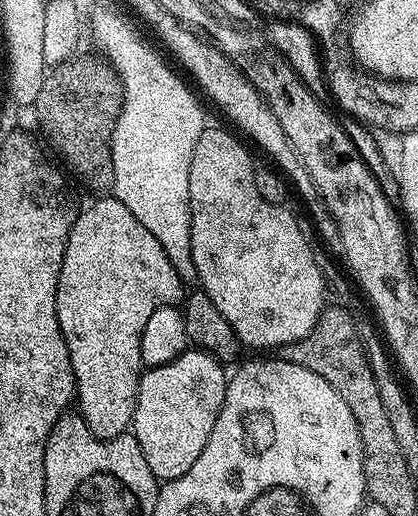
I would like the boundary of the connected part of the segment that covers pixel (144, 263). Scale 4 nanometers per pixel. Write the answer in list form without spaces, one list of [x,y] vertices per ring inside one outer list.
[[[109,196],[97,200],[99,202],[92,203],[86,211],[83,209],[72,224],[68,244],[64,248],[64,264],[60,268],[56,316],[72,360],[77,413],[82,415],[94,435],[107,439],[131,429],[138,385],[144,373],[140,350],[144,326],[158,308],[177,307],[183,301],[184,283],[176,268],[172,268],[168,256],[164,256],[164,248],[160,248],[156,236],[152,236],[152,232],[148,232],[148,228],[144,228],[128,208],[124,208],[124,204]]]

